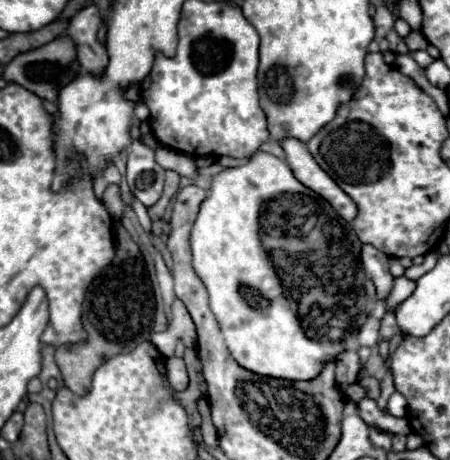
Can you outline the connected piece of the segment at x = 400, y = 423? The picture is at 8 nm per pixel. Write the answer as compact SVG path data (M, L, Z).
M362 399L358 403L358 411L360 411L360 417L370 425L370 427L376 427L380 431L386 431L386 433L404 433L408 435L410 433L410 425L406 419L396 419L392 415L388 415L386 411L382 411L374 399Z

